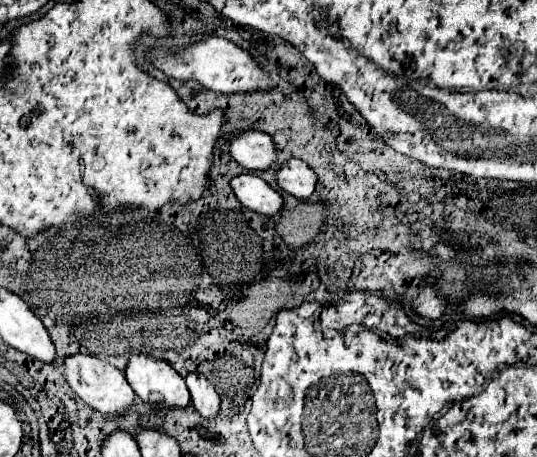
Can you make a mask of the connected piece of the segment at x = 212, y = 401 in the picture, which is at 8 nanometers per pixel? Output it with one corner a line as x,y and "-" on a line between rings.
187,375
185,377
187,381
187,389
191,393
191,401
193,401
193,407
199,411
201,417
205,419
215,419
217,417
217,411
221,409
221,399
219,399
219,393
215,391
215,387
201,375

